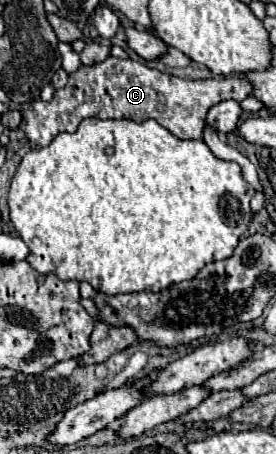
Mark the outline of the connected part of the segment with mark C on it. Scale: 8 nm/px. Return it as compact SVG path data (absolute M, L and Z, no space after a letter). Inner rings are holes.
M108 57L102 63L80 67L68 75L64 89L58 89L52 101L34 101L24 111L26 117L26 137L38 147L48 147L58 133L74 133L78 123L86 117L98 119L132 119L136 123L154 119L166 127L178 139L202 139L204 117L208 109L220 101L234 99L242 101L250 95L252 87L242 77L224 77L224 79L204 79L188 81L178 79L158 69L150 69L144 63L132 59Z

